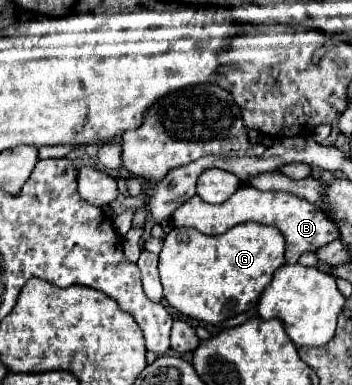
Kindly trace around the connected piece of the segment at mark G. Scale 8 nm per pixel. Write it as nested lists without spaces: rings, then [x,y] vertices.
[[[241,223],[223,235],[203,235],[197,229],[173,229],[159,253],[159,273],[167,303],[197,321],[221,323],[251,309],[273,273],[285,263],[285,237],[279,229]]]

